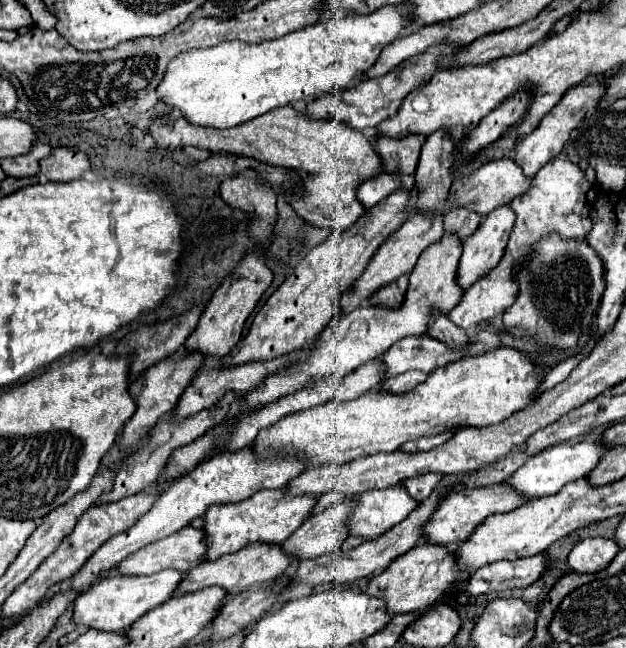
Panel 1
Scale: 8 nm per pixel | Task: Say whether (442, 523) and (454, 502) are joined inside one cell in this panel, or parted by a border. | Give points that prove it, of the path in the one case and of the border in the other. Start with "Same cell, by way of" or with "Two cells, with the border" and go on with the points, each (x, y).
Same cell, by way of (448, 524)

